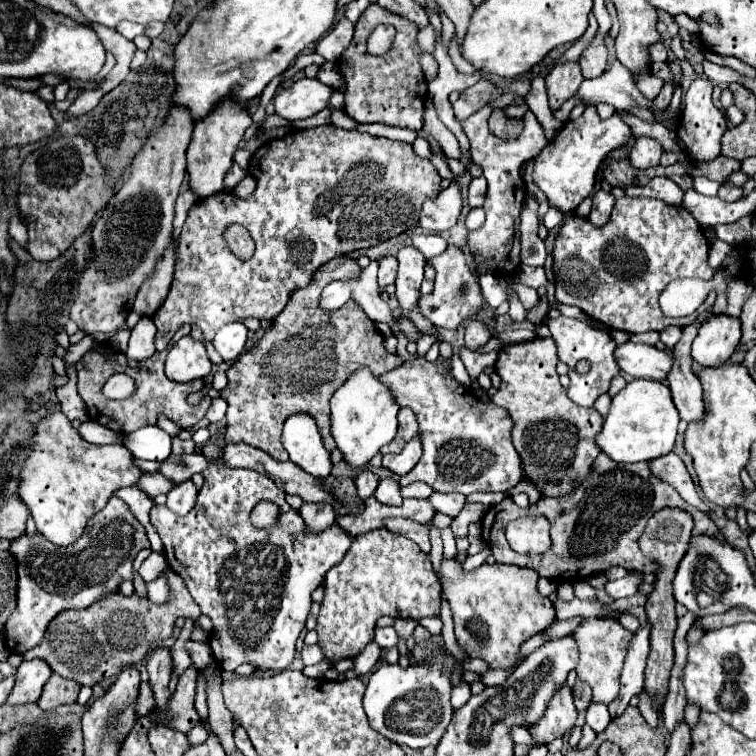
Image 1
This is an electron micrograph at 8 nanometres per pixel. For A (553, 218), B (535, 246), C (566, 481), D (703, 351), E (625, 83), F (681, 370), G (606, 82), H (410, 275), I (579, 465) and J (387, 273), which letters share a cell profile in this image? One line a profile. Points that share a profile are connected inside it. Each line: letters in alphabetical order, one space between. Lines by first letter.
A
B
C I
D
E G
F
H
J

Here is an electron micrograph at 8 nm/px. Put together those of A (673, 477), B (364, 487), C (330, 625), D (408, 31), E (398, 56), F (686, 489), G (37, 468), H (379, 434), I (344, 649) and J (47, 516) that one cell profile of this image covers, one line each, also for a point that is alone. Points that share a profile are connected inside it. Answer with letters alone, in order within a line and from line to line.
A F
B
C I
D E
G J
H

